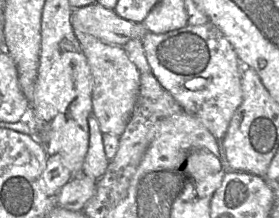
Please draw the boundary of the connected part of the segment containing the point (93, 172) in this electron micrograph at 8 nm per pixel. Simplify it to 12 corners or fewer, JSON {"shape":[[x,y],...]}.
{"shape":[[93,113],[88,118],[89,148],[81,175],[98,180],[110,161],[103,132]]}

